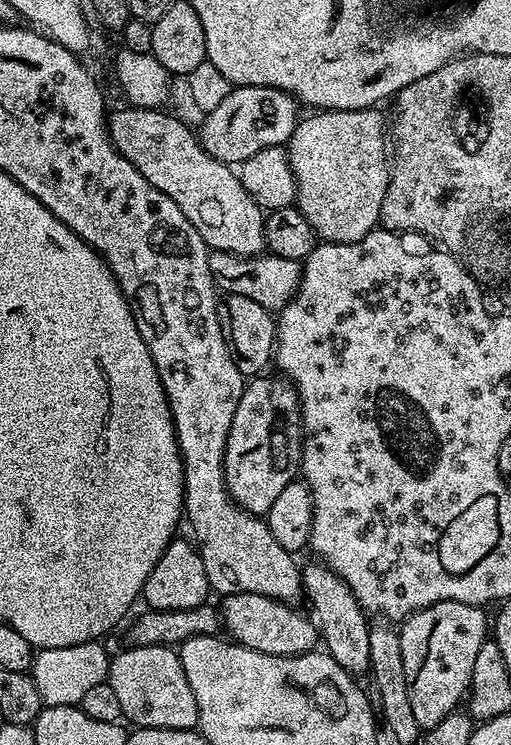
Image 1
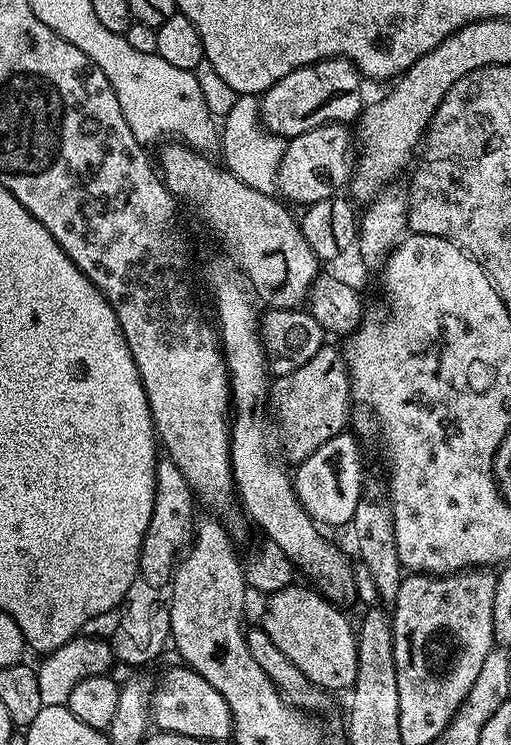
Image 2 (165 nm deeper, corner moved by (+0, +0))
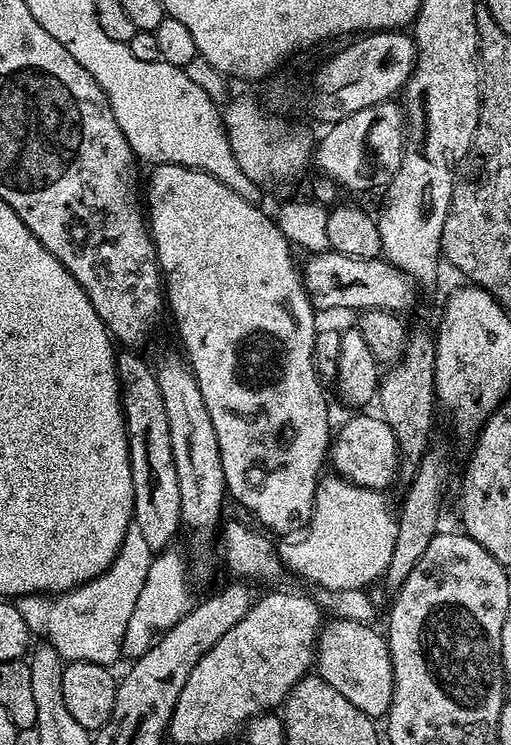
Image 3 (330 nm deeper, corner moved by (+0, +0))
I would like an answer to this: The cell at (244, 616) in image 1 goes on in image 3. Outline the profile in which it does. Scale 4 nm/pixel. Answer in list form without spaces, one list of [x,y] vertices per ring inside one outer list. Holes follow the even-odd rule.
[[[338,619],[328,623],[321,627],[316,642],[315,671],[330,682],[346,702],[354,702],[362,714],[387,717],[394,694],[394,670],[387,639],[381,633],[379,636],[372,624]]]

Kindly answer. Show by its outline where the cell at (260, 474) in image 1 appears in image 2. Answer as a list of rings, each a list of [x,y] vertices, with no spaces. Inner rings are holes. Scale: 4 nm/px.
[[[325,346],[302,366],[285,376],[276,376],[270,384],[270,408],[276,411],[280,432],[284,435],[284,448],[293,462],[304,460],[322,442],[340,435],[349,427],[348,415],[354,409],[352,381],[348,378],[348,365],[339,347]]]

